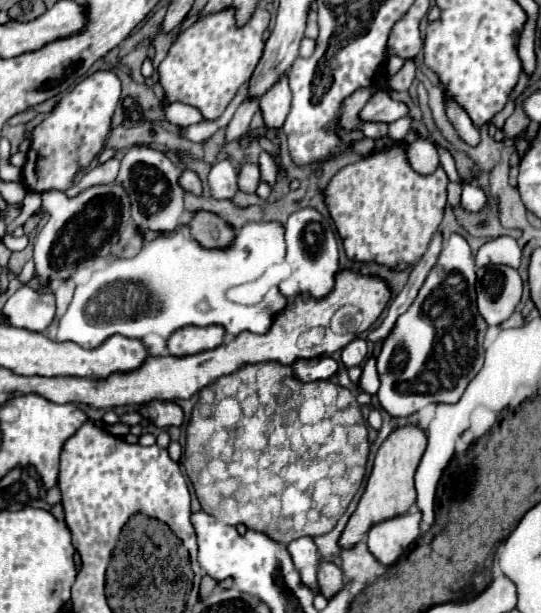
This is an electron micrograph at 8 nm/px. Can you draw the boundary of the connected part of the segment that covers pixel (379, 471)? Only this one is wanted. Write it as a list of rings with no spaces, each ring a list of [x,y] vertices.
[[[415,424],[401,426],[387,436],[387,440],[381,444],[381,448],[375,456],[375,466],[367,480],[359,506],[353,512],[353,516],[339,540],[341,546],[349,548],[349,546],[357,544],[359,540],[365,538],[365,534],[371,530],[371,526],[379,524],[379,520],[387,520],[391,516],[401,516],[403,512],[407,512],[407,508],[411,508],[415,504],[417,492],[413,486],[413,476],[415,476],[415,470],[419,466],[419,460],[421,460],[425,448],[427,448],[427,434],[425,434],[425,430],[421,430]]]

